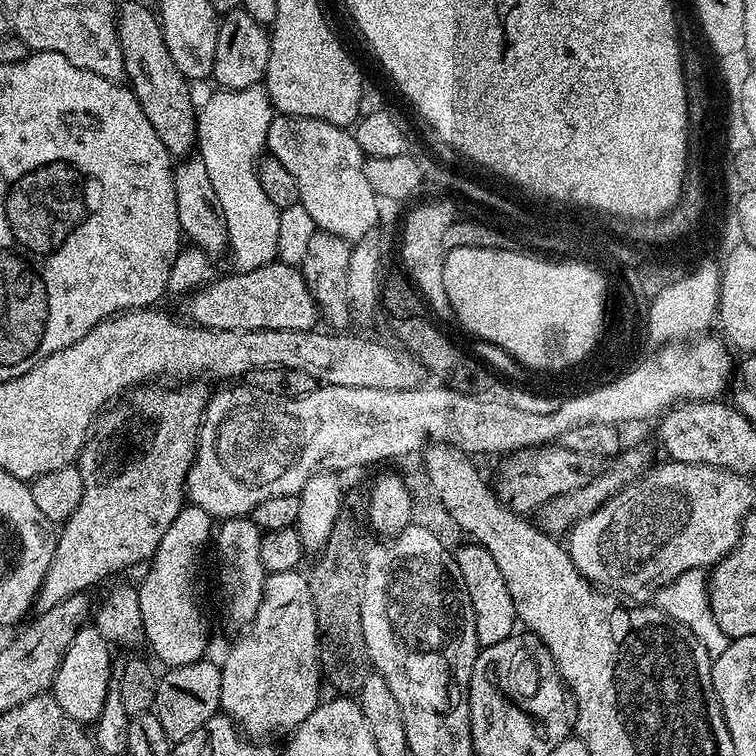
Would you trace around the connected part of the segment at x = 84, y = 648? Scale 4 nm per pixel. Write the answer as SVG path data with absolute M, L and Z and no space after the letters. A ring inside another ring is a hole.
M95 626L80 628L78 634L74 634L74 638L70 642L70 646L58 666L56 677L52 679L50 692L51 695L56 697L58 706L62 706L62 710L66 710L66 714L70 718L80 721L85 726L95 725L96 720L102 714L102 706L108 700L108 683L114 674L111 651L113 652L113 649L110 647L108 640L102 638L102 634L98 634Z

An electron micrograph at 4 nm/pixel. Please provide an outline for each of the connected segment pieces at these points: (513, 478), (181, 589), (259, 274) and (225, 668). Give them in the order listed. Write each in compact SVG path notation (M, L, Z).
M533 446L522 452L513 452L505 460L508 461L501 466L496 484L494 480L494 491L510 510L521 514L535 513L546 502L578 490L590 482L598 471L597 457L563 446Z
M185 506L181 508L178 518L174 518L174 522L170 522L170 530L166 530L166 534L162 534L162 542L158 546L158 550L152 555L150 563L147 565L148 573L144 576L144 585L139 585L140 609L144 615L144 638L147 647L152 647L152 652L158 659L168 668L177 668L178 666L186 666L190 662L201 659L205 655L204 652L208 648L208 616L204 612L200 612L200 551L204 547L209 547L210 541L214 536L214 517L206 514L206 510L195 506Z
M281 262L263 264L252 268L249 272L237 271L236 276L220 276L200 285L187 297L188 316L195 327L212 328L216 332L234 330L235 332L261 332L262 330L302 330L313 331L318 324L316 299L304 281L304 274L299 267L292 267Z
M303 571L269 572L264 577L264 593L258 614L248 625L244 636L222 660L222 698L220 712L236 723L243 735L249 738L272 738L279 732L291 733L321 704L320 684L320 631L312 601L309 577Z

